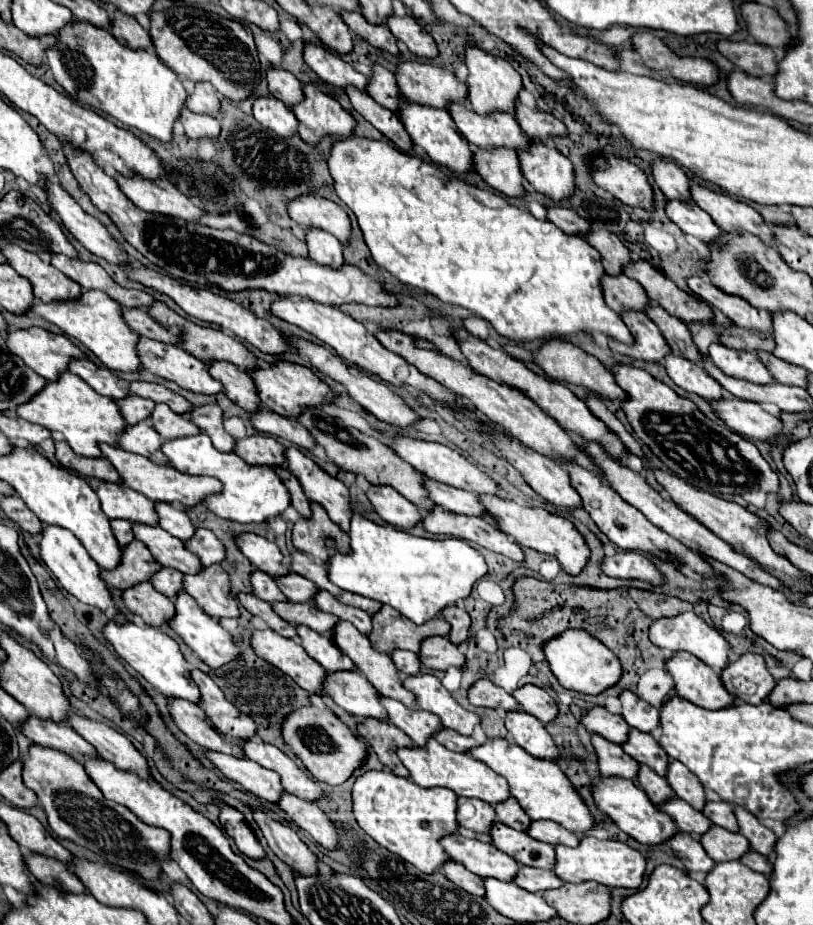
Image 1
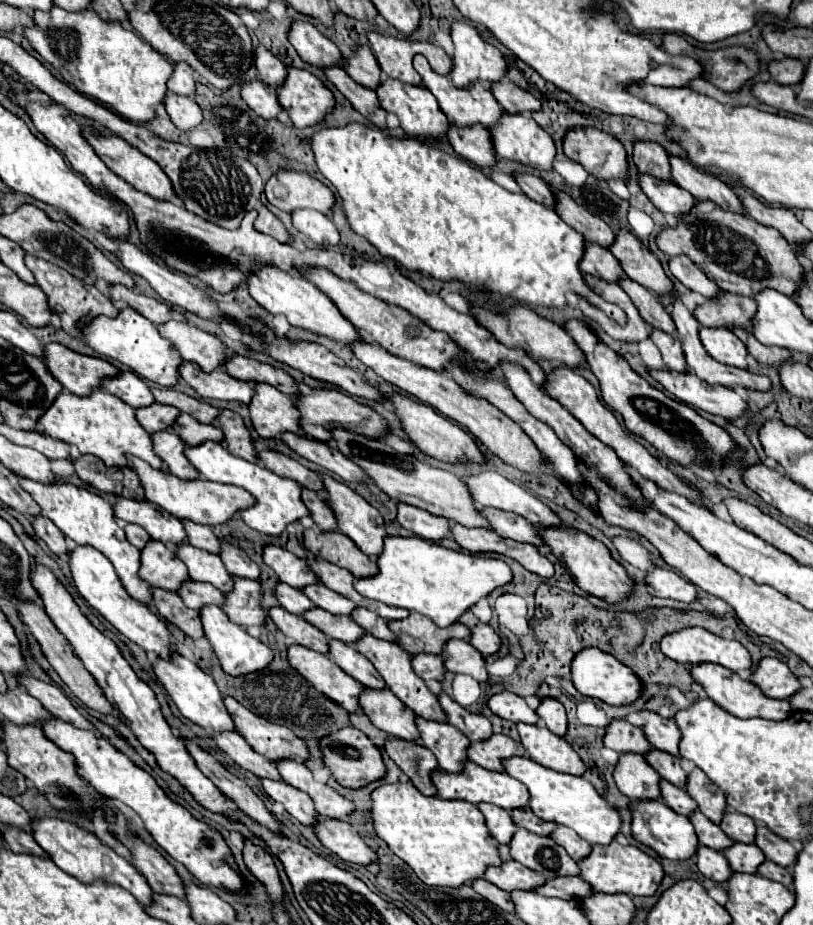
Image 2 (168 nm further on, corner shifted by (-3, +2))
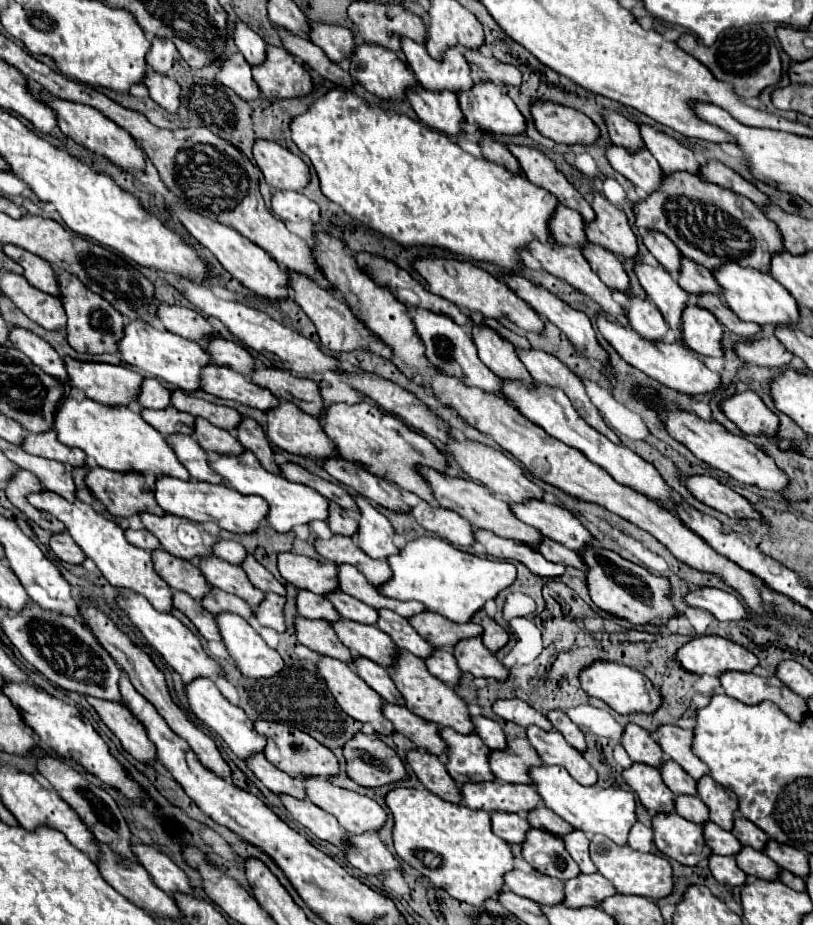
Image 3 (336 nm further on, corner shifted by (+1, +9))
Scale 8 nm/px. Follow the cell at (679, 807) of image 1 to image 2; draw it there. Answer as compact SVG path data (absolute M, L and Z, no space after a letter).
M696 810L692 816L690 816L690 822L694 824L696 828L696 834L698 834L698 840L702 846L708 846L712 850L726 850L734 844L734 840L730 840L722 830L720 826L716 826L714 822L710 822L700 810Z

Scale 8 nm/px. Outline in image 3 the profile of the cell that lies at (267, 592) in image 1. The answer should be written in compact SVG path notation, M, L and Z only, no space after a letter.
M298 589L296 593L296 609L298 609L298 615L308 619L324 619L324 621L340 619L340 615L332 607L332 603L326 601L326 597L304 589Z

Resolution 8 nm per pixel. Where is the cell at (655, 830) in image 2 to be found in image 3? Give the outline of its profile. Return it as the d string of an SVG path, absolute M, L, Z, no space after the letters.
M678 813L652 817L654 843L660 853L684 865L696 865L710 857L710 849L702 837L702 825L678 817Z

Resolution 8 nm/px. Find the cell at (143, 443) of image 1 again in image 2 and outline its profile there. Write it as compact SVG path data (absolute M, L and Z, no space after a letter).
M166 430L160 434L154 434L154 450L156 454L164 460L164 464L168 466L168 470L178 476L180 480L196 480L198 478L198 470L190 464L190 460L186 458L184 450L188 448L186 442L178 436L178 432L174 430Z

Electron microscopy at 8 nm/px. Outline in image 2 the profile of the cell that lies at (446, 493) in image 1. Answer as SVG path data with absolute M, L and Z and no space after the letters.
M482 508L482 512L486 512L492 530L502 538L512 538L532 546L544 546L538 530L528 520L522 520L522 516L514 516L512 512L494 512L494 508Z

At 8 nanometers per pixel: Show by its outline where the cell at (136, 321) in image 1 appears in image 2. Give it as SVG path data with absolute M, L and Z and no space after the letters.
M170 320L166 324L160 324L158 330L162 332L162 336L166 336L174 342L174 346L180 350L184 360L198 364L204 372L212 372L212 370L224 366L224 362L228 358L226 346L216 336L212 336L196 326Z

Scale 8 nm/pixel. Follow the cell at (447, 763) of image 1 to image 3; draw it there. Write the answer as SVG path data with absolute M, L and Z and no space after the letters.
M498 779L482 783L464 783L460 787L462 803L470 809L486 811L510 811L528 813L540 803L540 797L532 785L510 785Z

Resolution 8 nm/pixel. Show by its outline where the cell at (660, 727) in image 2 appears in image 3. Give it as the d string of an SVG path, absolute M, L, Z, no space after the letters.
M660 725L656 733L660 735L658 745L662 747L664 755L672 757L690 777L700 779L702 775L708 773L708 767L690 751L690 743L692 743L690 729L682 729L676 725Z

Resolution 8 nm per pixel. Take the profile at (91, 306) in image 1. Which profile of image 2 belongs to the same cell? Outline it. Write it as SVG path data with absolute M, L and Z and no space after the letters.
M132 308L122 310L116 318L98 316L84 328L84 342L92 346L96 352L118 360L120 364L128 366L132 372L136 372L140 378L146 378L152 384L158 384L162 388L172 388L178 384L178 368L182 366L182 356L176 350L176 346L162 338L156 324L146 320L142 314L138 314Z

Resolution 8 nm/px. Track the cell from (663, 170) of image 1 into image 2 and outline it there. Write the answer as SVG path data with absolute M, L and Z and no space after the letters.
M640 140L632 148L632 160L642 174L652 174L658 178L670 178L668 152L650 140Z

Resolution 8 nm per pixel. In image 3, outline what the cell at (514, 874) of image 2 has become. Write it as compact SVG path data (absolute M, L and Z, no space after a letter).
M512 869L510 873L506 873L504 877L504 885L508 891L514 891L516 895L528 897L536 903L544 903L544 905L556 905L562 901L562 881L554 879L554 877L546 877L538 871L532 873L524 873L520 869Z

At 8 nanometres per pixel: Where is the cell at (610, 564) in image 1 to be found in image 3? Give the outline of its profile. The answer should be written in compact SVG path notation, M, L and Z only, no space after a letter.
M702 587L702 589L688 591L682 599L690 607L710 611L718 621L738 621L738 619L748 617L748 611L738 601L738 597L734 593L726 593L722 589Z

